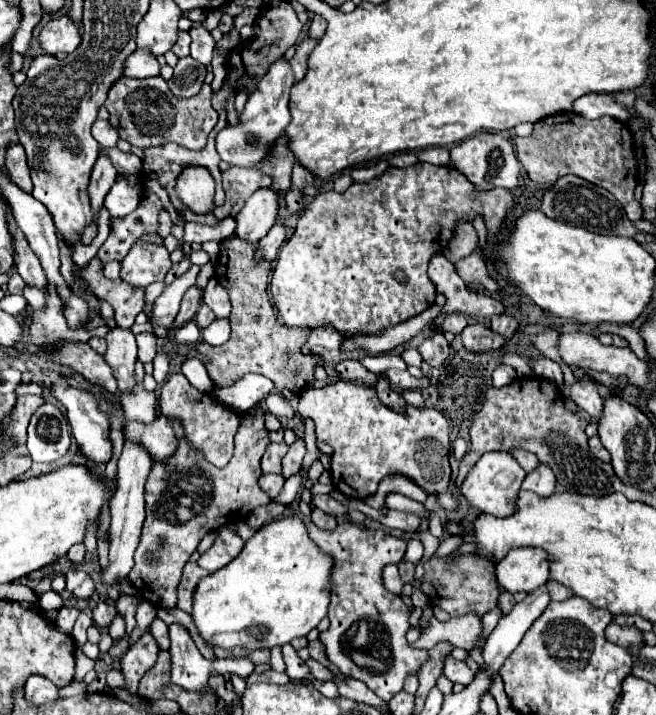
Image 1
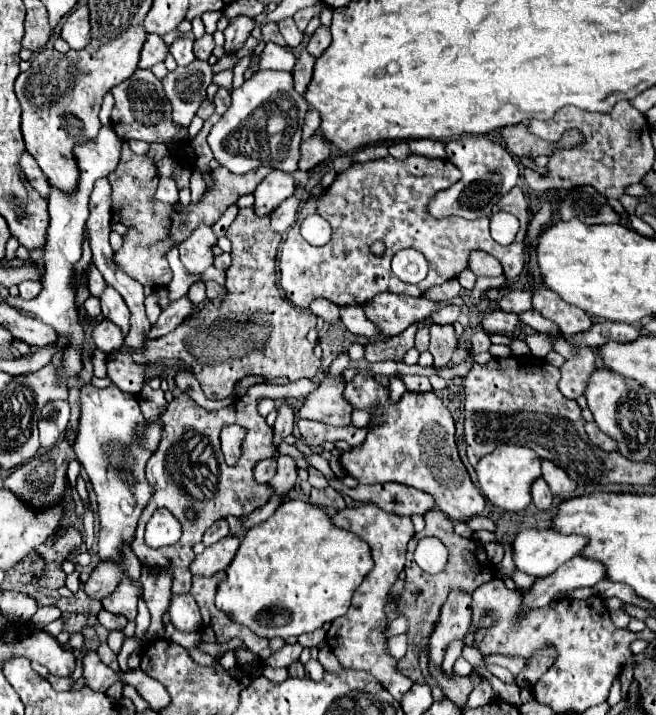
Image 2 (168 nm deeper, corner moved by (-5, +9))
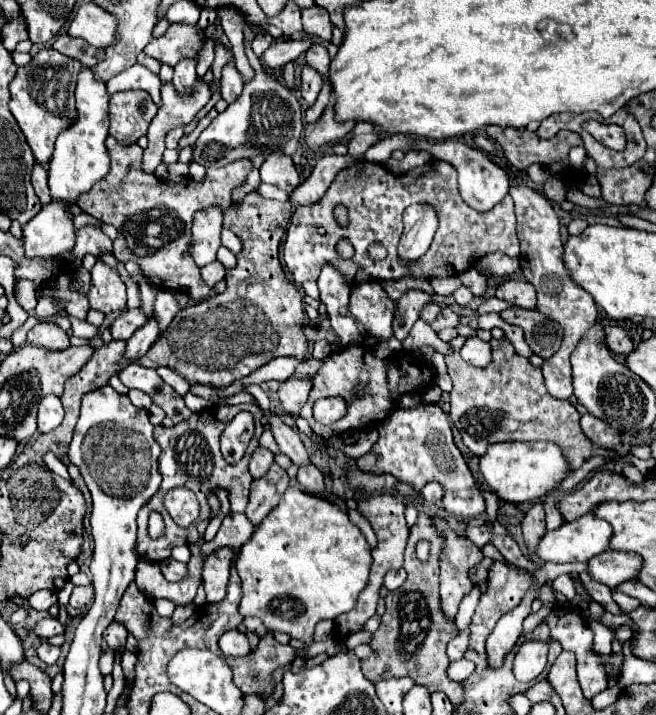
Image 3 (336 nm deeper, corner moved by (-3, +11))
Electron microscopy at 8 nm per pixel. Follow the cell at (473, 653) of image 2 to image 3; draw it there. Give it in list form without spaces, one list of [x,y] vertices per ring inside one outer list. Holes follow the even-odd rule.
[[[461,658],[461,660],[449,664],[449,674],[453,680],[465,680],[473,674],[473,670],[475,670],[475,664],[467,658]]]

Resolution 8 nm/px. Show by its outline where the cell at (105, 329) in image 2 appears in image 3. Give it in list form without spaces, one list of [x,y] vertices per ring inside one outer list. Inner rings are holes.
[[[139,308],[133,310],[125,310],[123,314],[119,314],[111,324],[109,324],[109,332],[113,336],[113,340],[129,340],[133,336],[133,332],[137,328],[141,328],[147,322],[145,314]]]

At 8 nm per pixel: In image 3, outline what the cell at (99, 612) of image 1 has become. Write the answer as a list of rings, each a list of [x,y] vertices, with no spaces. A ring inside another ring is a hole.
[[[111,622],[111,624],[107,626],[107,630],[105,630],[103,638],[105,638],[105,642],[107,642],[107,646],[109,646],[109,648],[117,650],[119,646],[123,646],[123,644],[125,644],[127,628],[123,628],[123,624],[119,624],[119,622]]]

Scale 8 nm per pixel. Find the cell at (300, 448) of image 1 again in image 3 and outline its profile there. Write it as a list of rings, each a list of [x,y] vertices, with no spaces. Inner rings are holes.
[[[273,464],[269,472],[251,484],[251,496],[249,496],[249,506],[245,510],[247,518],[257,526],[261,520],[277,506],[281,500],[283,492],[289,486],[289,476],[283,468]]]

